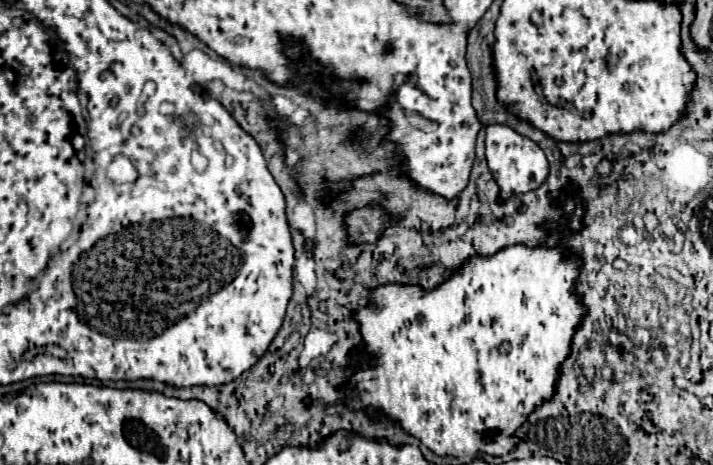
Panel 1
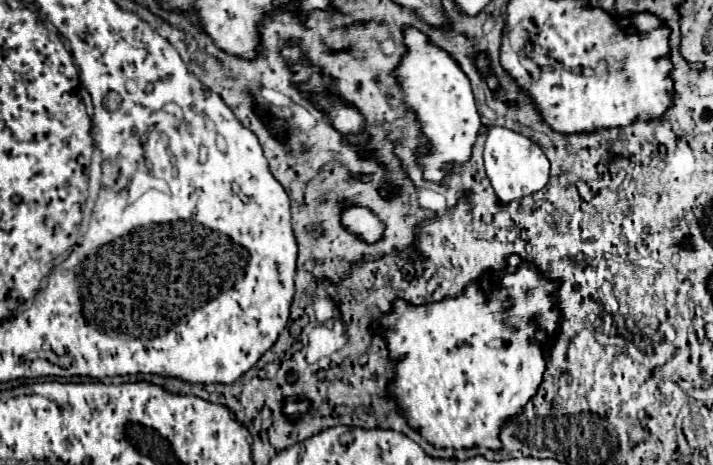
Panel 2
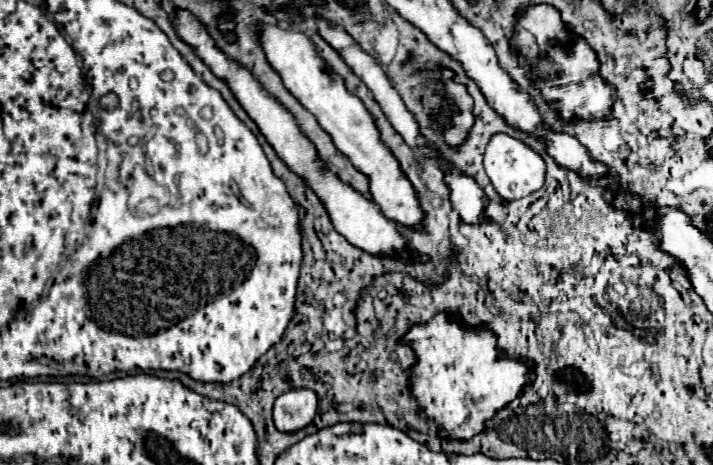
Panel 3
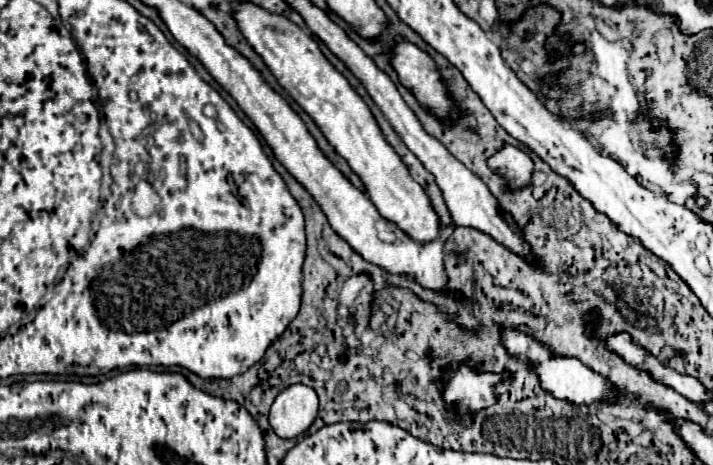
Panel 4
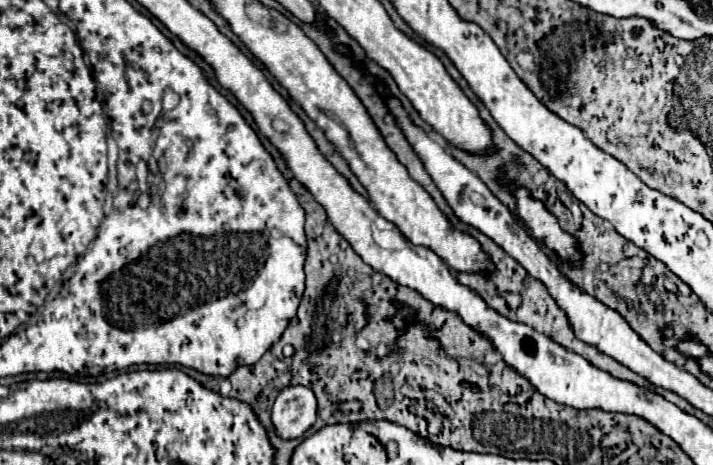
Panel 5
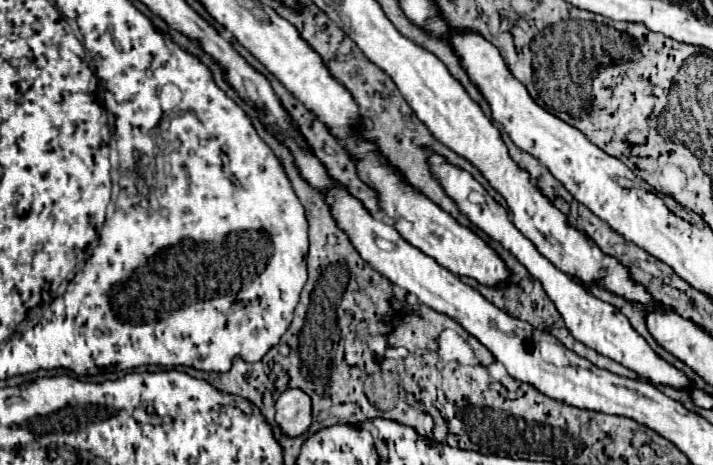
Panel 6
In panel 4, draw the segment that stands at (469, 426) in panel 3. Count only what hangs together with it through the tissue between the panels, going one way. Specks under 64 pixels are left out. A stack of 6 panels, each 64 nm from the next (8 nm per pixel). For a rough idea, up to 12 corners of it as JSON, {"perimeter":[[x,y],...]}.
{"perimeter":[[448,368],[442,400],[464,428],[496,404],[496,386],[508,370]]}

